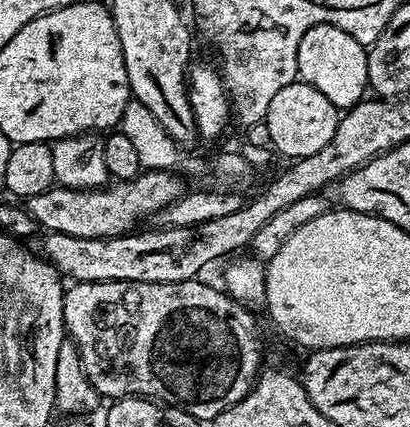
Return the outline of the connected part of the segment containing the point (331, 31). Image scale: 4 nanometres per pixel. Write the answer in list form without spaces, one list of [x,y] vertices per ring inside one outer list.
[[[328,22],[317,24],[301,36],[301,44],[297,48],[298,77],[317,88],[317,92],[321,92],[321,96],[329,99],[340,111],[346,112],[364,101],[368,93],[367,53],[365,47],[349,36],[349,32]]]

